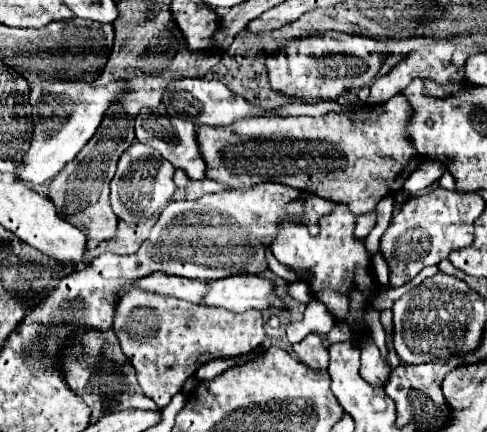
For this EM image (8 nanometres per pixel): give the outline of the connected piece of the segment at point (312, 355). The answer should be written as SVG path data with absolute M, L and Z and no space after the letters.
M309 334L305 340L293 344L293 352L299 356L299 362L309 366L311 370L327 370L329 354L317 334Z

